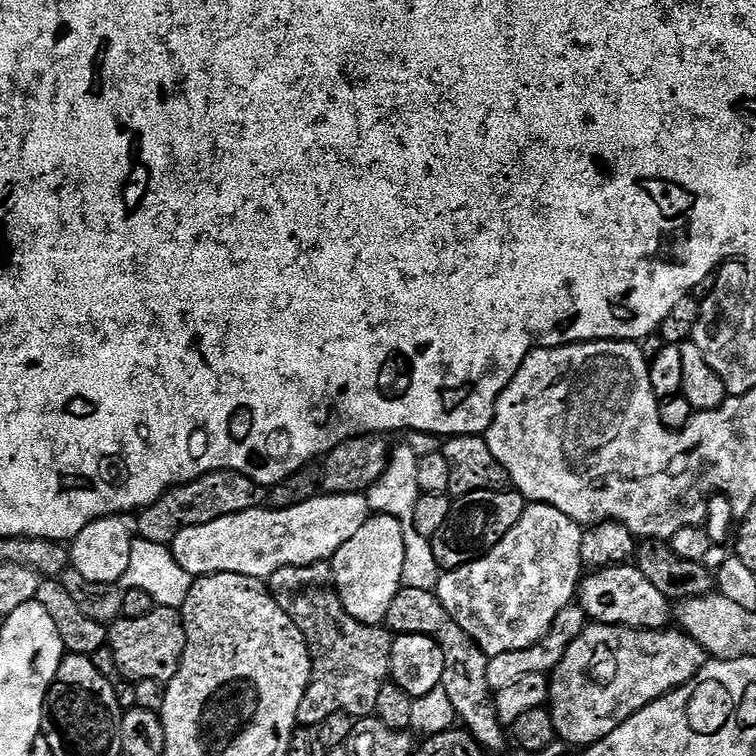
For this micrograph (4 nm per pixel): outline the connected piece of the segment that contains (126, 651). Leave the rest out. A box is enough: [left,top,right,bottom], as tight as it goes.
[108,607,185,687]

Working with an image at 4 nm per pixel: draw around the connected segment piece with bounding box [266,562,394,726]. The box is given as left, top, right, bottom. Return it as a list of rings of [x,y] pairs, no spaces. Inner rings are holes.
[[[328,562],[318,564],[307,564],[306,566],[294,566],[293,568],[283,568],[278,570],[273,576],[267,577],[266,583],[268,591],[272,597],[278,602],[278,606],[282,606],[282,610],[286,610],[286,614],[290,614],[290,618],[298,626],[298,630],[302,630],[304,640],[308,644],[308,653],[312,659],[312,680],[308,683],[306,694],[302,698],[302,706],[298,706],[298,721],[301,725],[313,726],[329,718],[332,714],[344,712],[353,718],[363,718],[373,715],[376,711],[376,703],[378,702],[378,694],[381,693],[382,686],[390,680],[388,667],[390,666],[390,654],[392,653],[393,633],[384,626],[375,624],[363,624],[354,618],[350,618],[350,614],[346,614],[346,610],[342,606],[342,598],[336,593],[336,585],[332,583],[332,565]]]

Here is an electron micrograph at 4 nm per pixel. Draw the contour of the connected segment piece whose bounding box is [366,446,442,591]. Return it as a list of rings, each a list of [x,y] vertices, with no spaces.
[[[410,446],[396,447],[391,451],[386,470],[378,482],[371,485],[366,495],[368,507],[377,515],[395,518],[403,527],[406,557],[402,568],[402,586],[433,591],[442,575],[437,566],[437,559],[433,556],[431,541],[422,539],[413,528],[414,509],[418,498],[422,495],[418,486],[418,460],[419,453]]]

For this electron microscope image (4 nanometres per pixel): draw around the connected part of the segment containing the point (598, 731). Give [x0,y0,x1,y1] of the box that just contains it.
[547,622,710,750]

